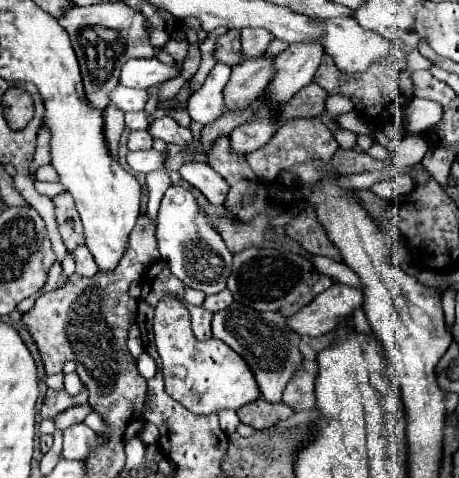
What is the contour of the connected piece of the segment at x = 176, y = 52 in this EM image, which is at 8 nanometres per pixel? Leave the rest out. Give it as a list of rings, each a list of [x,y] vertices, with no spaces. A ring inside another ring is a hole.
[[[170,38],[168,44],[160,46],[160,50],[166,50],[170,56],[176,58],[176,62],[182,62],[187,55],[187,41],[174,40],[174,38]]]

